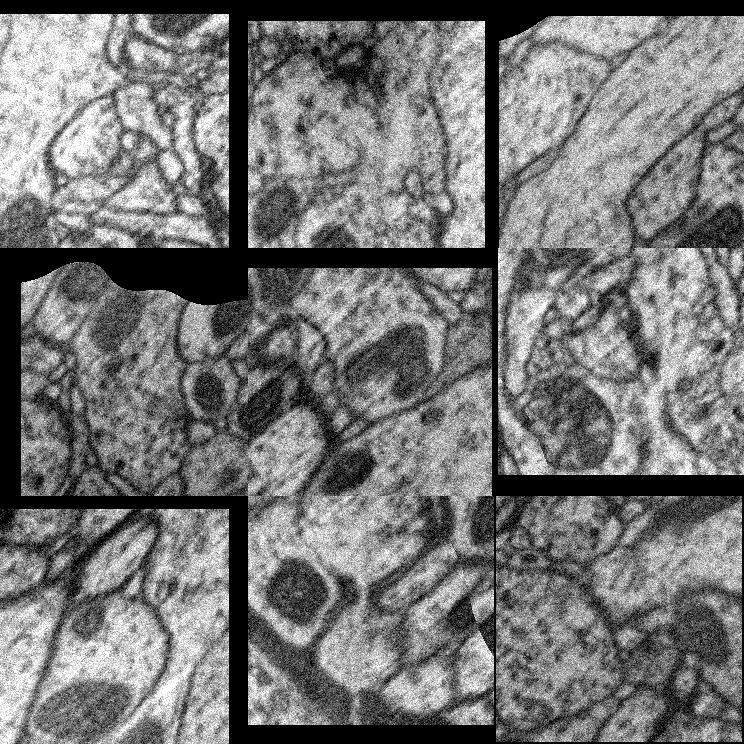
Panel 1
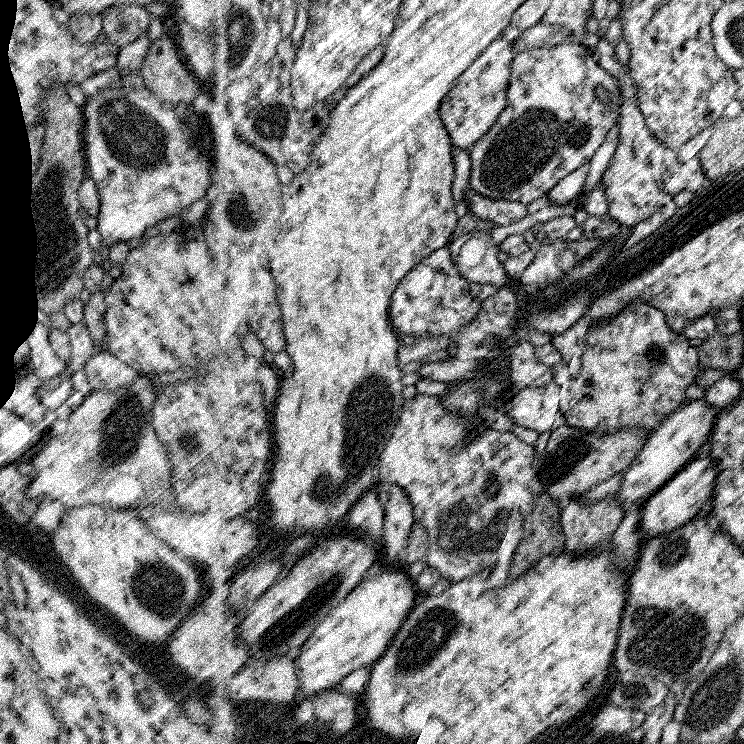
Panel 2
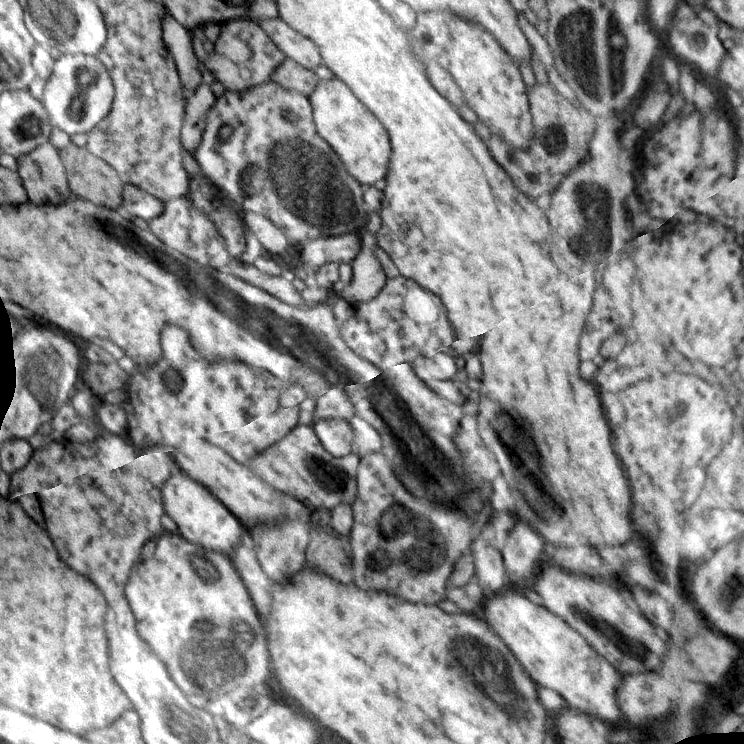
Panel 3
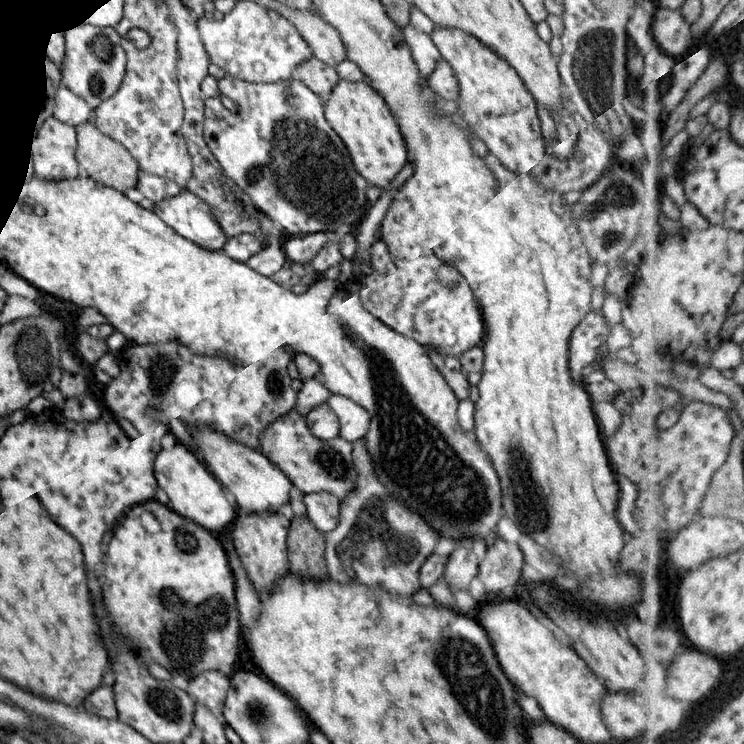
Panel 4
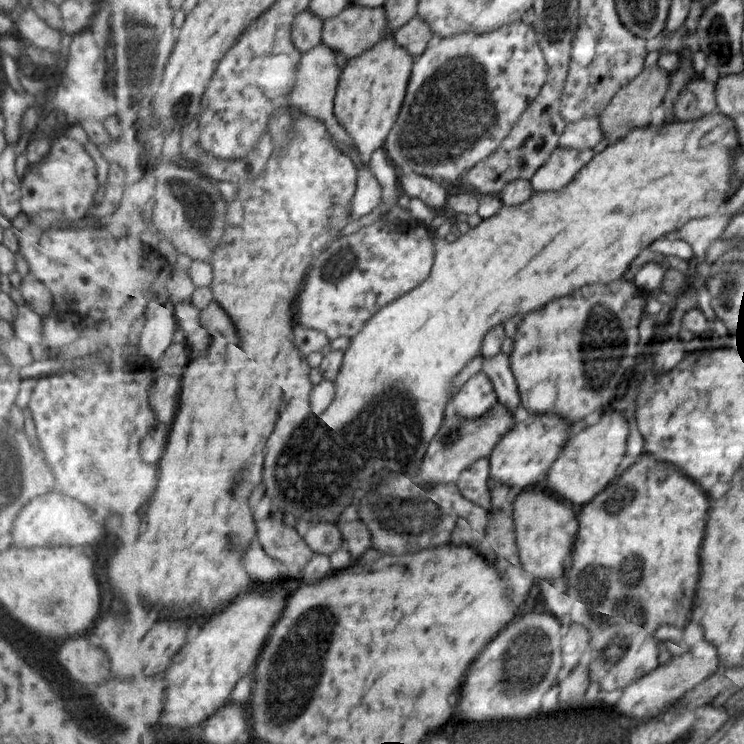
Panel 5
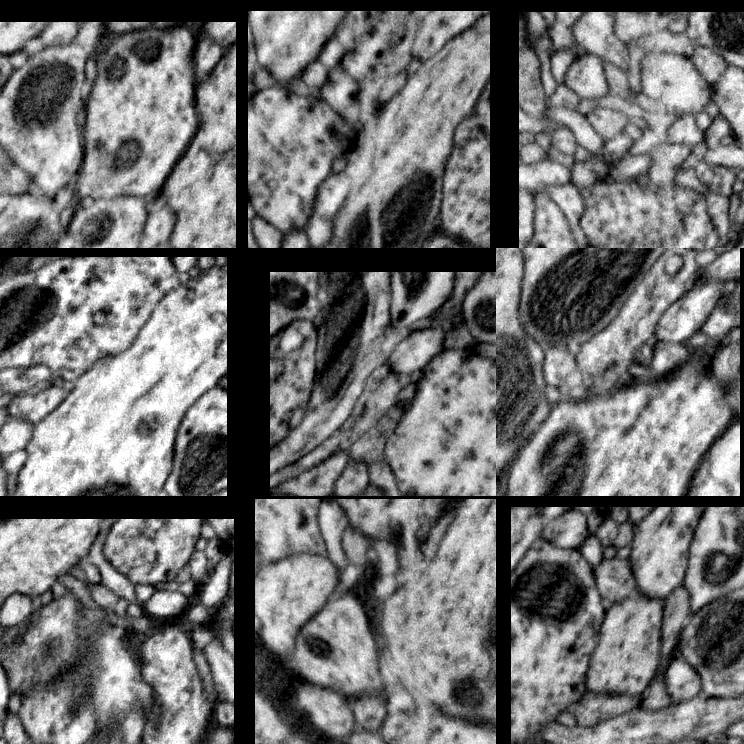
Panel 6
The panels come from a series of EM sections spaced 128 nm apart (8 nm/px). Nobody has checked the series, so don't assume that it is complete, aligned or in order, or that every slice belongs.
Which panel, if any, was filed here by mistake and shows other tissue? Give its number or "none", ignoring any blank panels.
none

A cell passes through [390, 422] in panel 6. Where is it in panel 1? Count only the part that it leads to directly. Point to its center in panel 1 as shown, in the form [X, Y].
[223, 466]

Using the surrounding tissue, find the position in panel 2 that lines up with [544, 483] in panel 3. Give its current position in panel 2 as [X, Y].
[339, 474]

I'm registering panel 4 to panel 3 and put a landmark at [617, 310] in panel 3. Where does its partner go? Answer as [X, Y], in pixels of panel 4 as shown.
[618, 313]

